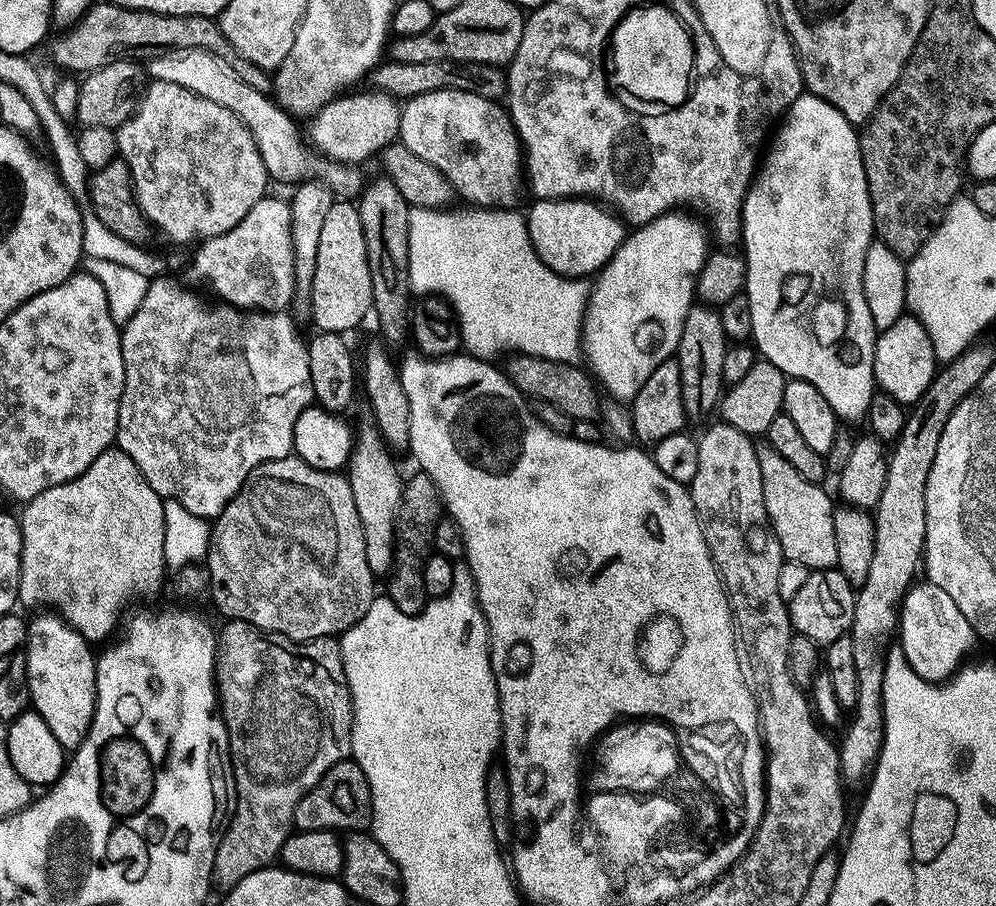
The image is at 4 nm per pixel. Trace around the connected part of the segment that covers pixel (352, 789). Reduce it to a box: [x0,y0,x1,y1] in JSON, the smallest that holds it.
[295,758,372,832]

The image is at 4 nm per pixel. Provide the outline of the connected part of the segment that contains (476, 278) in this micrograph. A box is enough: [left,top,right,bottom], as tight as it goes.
[408,206,590,365]

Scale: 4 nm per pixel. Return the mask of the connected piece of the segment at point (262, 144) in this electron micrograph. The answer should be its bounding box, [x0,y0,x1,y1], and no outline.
[147,52,366,199]

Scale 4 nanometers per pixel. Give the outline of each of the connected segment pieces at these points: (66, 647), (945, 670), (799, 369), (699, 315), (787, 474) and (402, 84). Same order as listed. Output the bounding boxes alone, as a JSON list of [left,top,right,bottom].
[[24,614,96,750],[898,580,964,683],[742,94,878,421],[675,303,730,421],[756,446,838,570],[370,60,508,101]]

